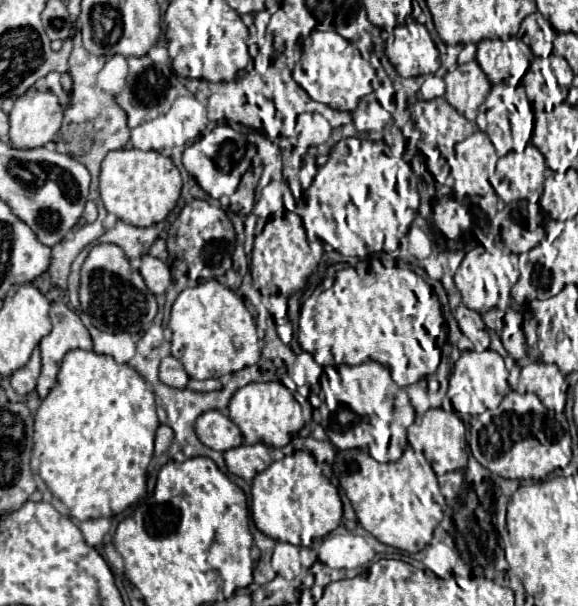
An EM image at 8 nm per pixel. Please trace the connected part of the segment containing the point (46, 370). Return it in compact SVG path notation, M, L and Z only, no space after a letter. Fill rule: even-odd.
M53 302L51 304L51 332L39 342L41 348L41 374L37 380L37 394L45 398L55 382L57 382L57 372L61 366L63 356L69 350L93 350L93 342L89 336L89 330L83 326L81 318L63 302Z

